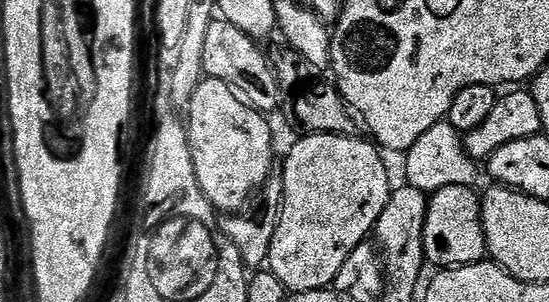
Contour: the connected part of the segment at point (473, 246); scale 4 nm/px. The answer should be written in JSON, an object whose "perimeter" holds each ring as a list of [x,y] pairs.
{"perimeter":[[[444,186],[438,192],[429,197],[430,205],[426,211],[424,222],[424,234],[422,235],[422,249],[426,252],[427,261],[435,269],[459,268],[465,264],[479,264],[481,260],[487,259],[486,235],[482,225],[482,201],[479,193],[474,193],[473,187]]]}

